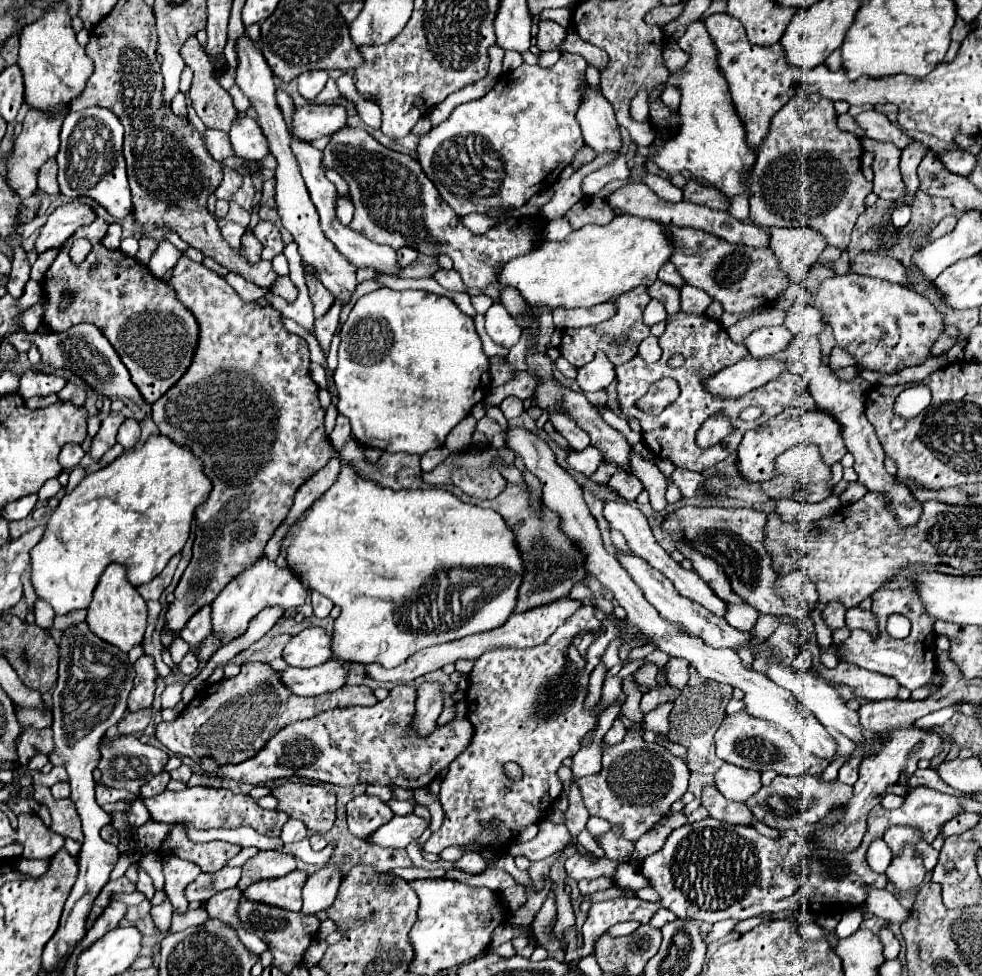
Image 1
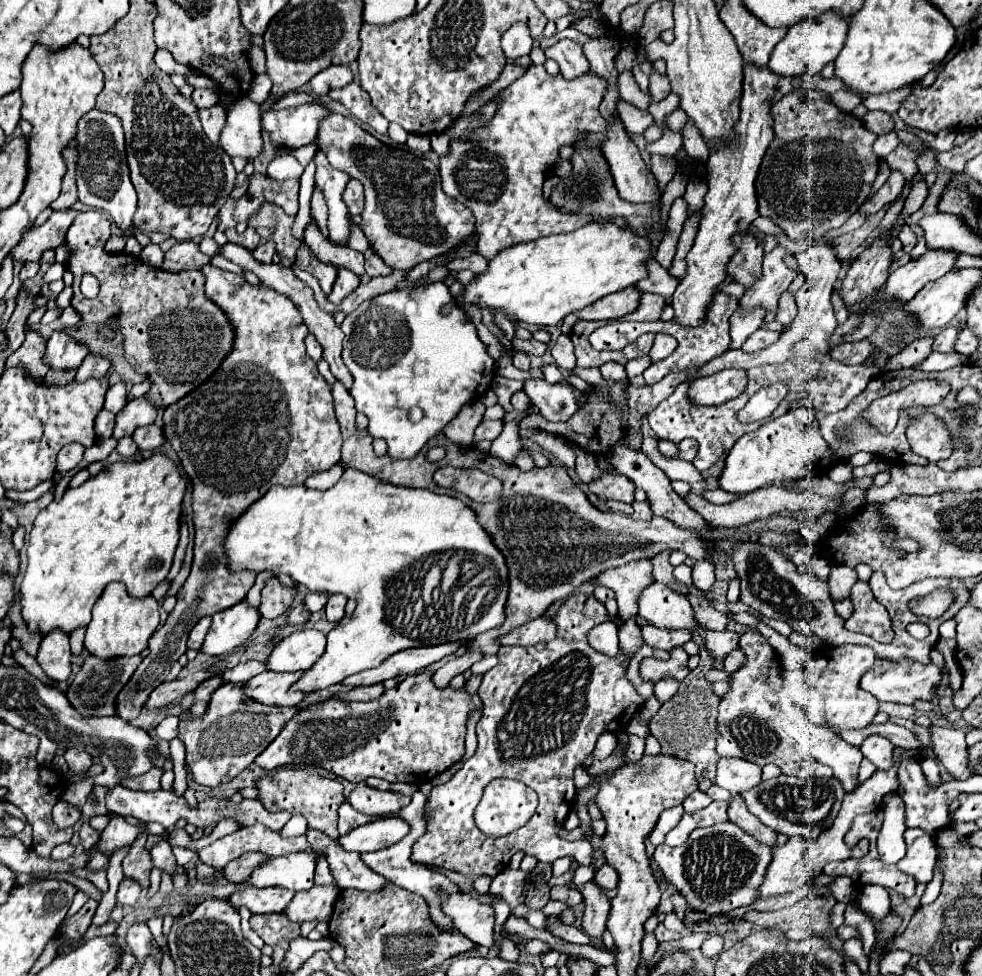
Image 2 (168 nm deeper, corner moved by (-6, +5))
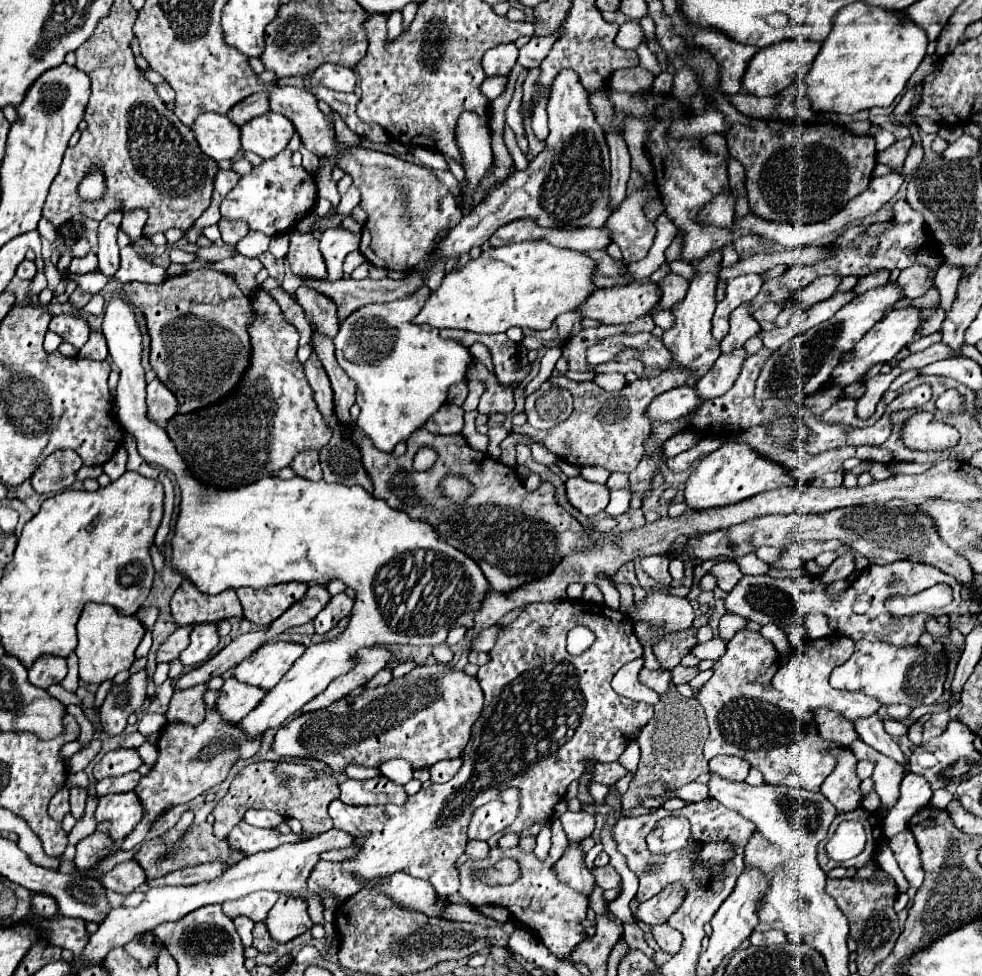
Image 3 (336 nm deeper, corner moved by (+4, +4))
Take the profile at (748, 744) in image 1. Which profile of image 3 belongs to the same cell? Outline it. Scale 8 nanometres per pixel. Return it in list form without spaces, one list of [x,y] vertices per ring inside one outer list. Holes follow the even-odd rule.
[[[743,628],[729,640],[727,654],[713,664],[713,676],[697,694],[697,700],[705,708],[705,716],[707,716],[707,724],[709,724],[709,738],[705,740],[703,756],[705,756],[705,760],[711,760],[713,756],[719,756],[719,754],[739,756],[739,758],[751,762],[753,768],[761,770],[765,784],[791,786],[791,788],[819,792],[823,780],[837,766],[837,758],[833,754],[829,754],[831,750],[837,748],[837,744],[819,738],[813,714],[807,712],[807,714],[797,716],[795,712],[777,708],[775,700],[779,698],[779,694],[771,684],[777,670],[779,670],[779,652],[775,650],[773,642],[767,640],[761,632],[753,632],[753,630]]]

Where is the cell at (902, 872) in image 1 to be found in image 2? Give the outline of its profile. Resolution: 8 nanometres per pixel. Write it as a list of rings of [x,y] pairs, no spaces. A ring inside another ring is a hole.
[[[921,829],[905,831],[907,855],[897,863],[899,871],[915,877],[919,883],[927,883],[933,877],[935,867],[935,843]]]

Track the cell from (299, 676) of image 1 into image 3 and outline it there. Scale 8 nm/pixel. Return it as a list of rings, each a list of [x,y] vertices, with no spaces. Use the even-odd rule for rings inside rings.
[[[233,678],[225,680],[219,690],[219,698],[215,702],[215,710],[221,714],[225,722],[237,722],[243,718],[257,702],[265,696],[265,690],[257,690],[253,686],[241,686],[241,682],[233,682]]]

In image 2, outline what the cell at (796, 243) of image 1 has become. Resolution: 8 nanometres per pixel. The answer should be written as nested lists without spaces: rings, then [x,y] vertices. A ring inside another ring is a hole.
[[[777,245],[771,253],[765,255],[763,261],[763,277],[759,279],[759,285],[755,285],[755,289],[751,289],[751,293],[745,293],[741,297],[741,305],[743,307],[755,307],[761,305],[767,311],[777,309],[777,301],[781,297],[781,293],[785,293],[791,285],[791,281],[797,277],[797,271],[787,267],[785,257],[789,257],[791,253],[787,251],[785,245]]]

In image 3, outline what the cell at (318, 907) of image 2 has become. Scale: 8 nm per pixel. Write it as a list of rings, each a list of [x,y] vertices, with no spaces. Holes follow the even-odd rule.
[[[281,896],[271,908],[265,926],[277,944],[285,944],[297,938],[313,926],[307,914],[307,902],[301,902],[301,898],[293,896]]]

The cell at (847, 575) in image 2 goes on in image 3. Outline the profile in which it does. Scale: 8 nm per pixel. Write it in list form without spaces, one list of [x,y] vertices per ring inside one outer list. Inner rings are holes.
[[[851,552],[841,554],[827,570],[825,574],[819,578],[823,584],[831,584],[835,580],[847,580],[851,576],[851,572],[855,570],[855,556]]]

